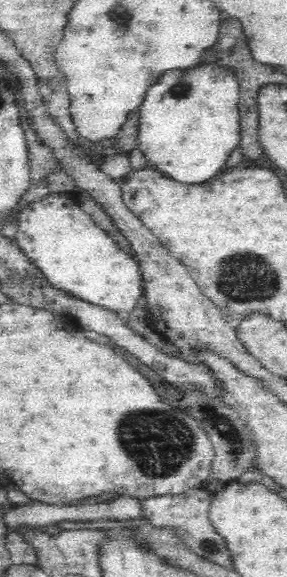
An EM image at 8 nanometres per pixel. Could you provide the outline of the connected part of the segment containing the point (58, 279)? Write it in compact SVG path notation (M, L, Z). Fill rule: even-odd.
M49 192L39 201L28 203L21 211L17 212L16 243L22 255L35 265L42 277L56 291L65 293L77 300L100 306L113 311L115 314L128 314L135 309L142 292L139 265L130 258L128 253L121 251L115 242L95 222L78 208L78 204L65 196L65 193Z

